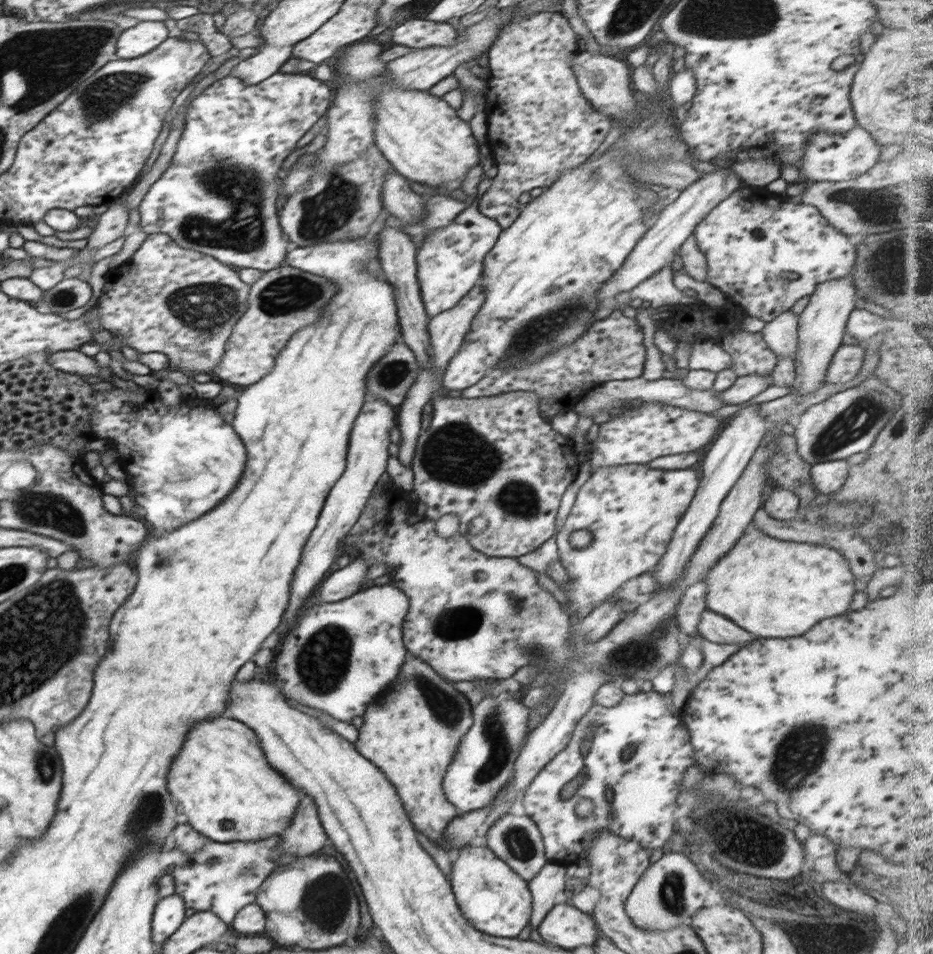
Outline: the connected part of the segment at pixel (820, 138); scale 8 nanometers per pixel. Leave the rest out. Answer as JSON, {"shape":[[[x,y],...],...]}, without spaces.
{"shape":[[[851,127],[848,132],[840,134],[816,131],[803,146],[803,157],[799,162],[800,172],[804,174],[803,180],[815,180],[815,182],[844,182],[858,178],[868,172],[874,164],[888,155],[874,140],[872,134],[866,129]]]}

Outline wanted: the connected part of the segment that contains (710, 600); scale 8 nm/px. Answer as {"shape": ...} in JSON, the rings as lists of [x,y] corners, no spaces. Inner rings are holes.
{"shape":[[[756,526],[745,530],[735,547],[704,576],[701,581],[708,587],[707,608],[701,614],[697,631],[710,642],[743,647],[757,637],[766,639],[802,636],[825,618],[845,615],[850,610],[852,596],[857,592],[856,578],[847,558],[839,550],[808,542],[775,539]]]}

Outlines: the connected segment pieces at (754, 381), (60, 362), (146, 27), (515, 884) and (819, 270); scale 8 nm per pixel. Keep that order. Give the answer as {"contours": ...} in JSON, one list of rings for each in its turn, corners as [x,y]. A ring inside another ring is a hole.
{"contours":[[[[747,375],[737,377],[734,384],[723,390],[716,392],[717,397],[723,404],[742,404],[748,402],[754,396],[758,396],[760,392],[764,392],[770,386],[770,375]]],[[[79,349],[49,352],[49,364],[57,370],[80,376],[100,376],[102,380],[113,376],[109,367],[98,368],[97,361],[96,357],[86,356]]],[[[140,21],[133,28],[119,34],[116,54],[120,59],[130,59],[148,54],[154,47],[168,38],[168,28],[162,22]]],[[[467,846],[460,850],[458,860],[451,864],[448,879],[461,913],[476,930],[502,938],[518,938],[524,932],[532,912],[528,883],[487,847]]],[[[736,189],[726,200],[715,206],[706,218],[698,224],[693,233],[698,248],[707,261],[707,282],[719,289],[724,295],[752,296],[752,304],[742,304],[744,315],[759,318],[765,323],[776,318],[781,312],[790,310],[801,298],[816,292],[817,284],[845,277],[854,269],[856,248],[850,238],[842,231],[830,226],[815,206],[790,204],[770,200],[758,200],[744,196],[744,190]],[[790,273],[792,278],[783,277]]]]}

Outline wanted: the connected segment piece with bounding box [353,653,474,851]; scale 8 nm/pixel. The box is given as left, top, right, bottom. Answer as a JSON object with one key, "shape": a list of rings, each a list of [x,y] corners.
{"shape":[[[408,653],[394,688],[378,704],[368,706],[362,717],[364,724],[358,729],[358,741],[353,744],[394,784],[416,830],[445,851],[452,850],[445,840],[445,826],[460,813],[445,797],[442,776],[454,758],[458,742],[472,727],[474,706],[468,695],[457,691],[452,684],[422,659]]]}

